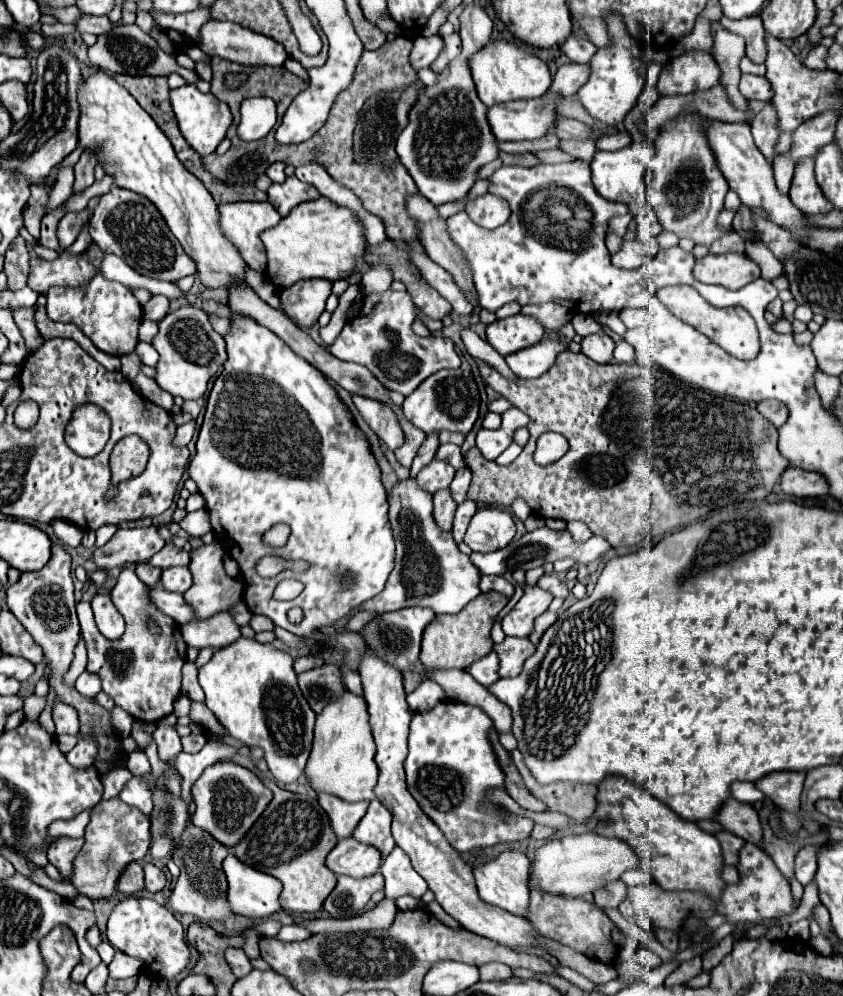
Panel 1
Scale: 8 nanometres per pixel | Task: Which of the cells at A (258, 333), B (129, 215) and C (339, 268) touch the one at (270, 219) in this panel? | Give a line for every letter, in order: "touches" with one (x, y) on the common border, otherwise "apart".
A: apart
B: apart
C: touches (263, 244)

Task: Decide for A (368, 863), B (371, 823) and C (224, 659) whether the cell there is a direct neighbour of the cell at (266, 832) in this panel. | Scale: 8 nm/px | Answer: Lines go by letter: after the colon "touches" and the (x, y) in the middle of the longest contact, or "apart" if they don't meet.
A: touches (325, 860)
B: apart
C: touches (277, 782)

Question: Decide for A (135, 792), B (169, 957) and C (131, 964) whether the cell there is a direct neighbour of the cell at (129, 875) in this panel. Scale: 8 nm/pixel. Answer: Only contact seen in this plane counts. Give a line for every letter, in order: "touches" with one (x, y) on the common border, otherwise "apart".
A: apart
B: touches (131, 894)
C: apart

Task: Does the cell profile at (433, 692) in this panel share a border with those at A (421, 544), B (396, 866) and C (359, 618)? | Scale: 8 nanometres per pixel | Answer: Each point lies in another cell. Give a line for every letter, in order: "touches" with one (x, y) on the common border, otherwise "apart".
A: apart
B: apart
C: apart

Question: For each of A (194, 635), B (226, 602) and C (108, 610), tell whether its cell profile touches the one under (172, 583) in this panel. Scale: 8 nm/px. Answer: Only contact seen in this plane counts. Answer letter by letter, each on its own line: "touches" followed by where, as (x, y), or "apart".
A: apart
B: touches (192, 579)
C: apart

